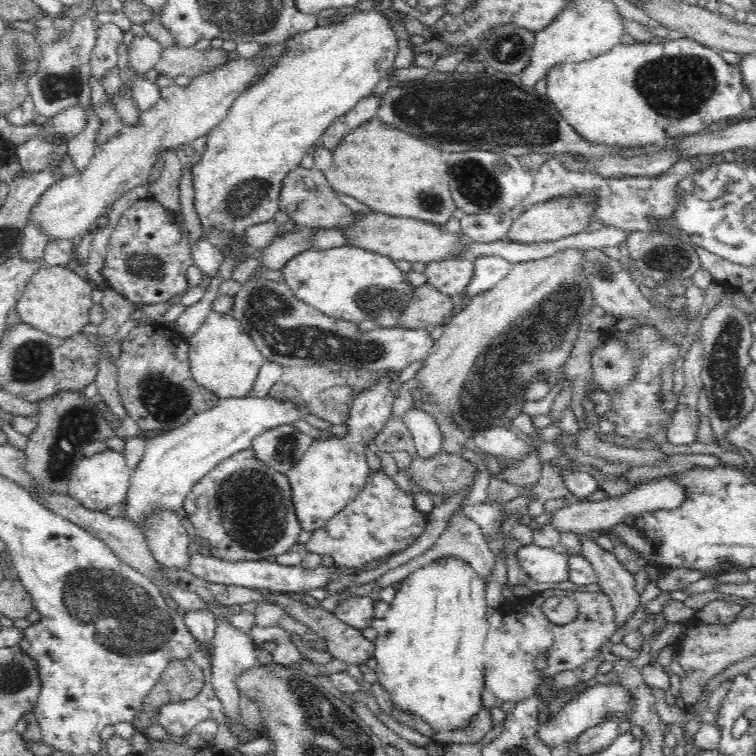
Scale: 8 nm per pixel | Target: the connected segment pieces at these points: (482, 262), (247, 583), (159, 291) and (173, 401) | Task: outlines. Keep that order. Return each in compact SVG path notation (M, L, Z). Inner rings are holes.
M486 255L477 258L474 261L474 280L465 293L471 298L487 288L492 288L509 273L512 265L514 264L502 256Z
M200 553L192 556L192 567L194 576L209 582L286 594L298 593L311 588L323 588L327 582L333 580L333 576L336 574L334 567L328 569L321 566L314 573L304 573L300 566L284 566L266 560L226 560L212 556L206 557Z
M138 200L124 211L109 233L104 277L113 290L134 301L155 304L189 289L186 269L193 264L193 256L188 231L172 224L157 202Z
M153 322L133 327L121 343L121 353L114 365L122 403L128 409L131 418L142 428L143 433L154 434L176 430L190 423L190 420L198 414L218 406L220 399L218 394L198 383L192 375L186 335L170 327L170 324Z

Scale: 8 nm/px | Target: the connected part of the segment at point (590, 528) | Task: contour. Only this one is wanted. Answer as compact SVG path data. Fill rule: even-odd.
M658 478L650 485L641 487L638 491L629 491L629 494L622 499L604 500L592 503L573 503L564 508L558 508L552 514L548 526L551 526L558 534L577 534L586 536L594 532L606 533L612 525L624 520L633 520L646 510L660 510L660 508L678 508L684 500L684 493L670 481L670 479Z

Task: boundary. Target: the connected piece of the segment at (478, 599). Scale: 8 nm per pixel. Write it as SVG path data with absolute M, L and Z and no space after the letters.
M452 560L450 564L428 564L422 569L410 574L405 580L401 582L402 587L396 592L393 602L390 604L391 608L387 615L383 618L374 620L372 627L377 630L376 652L374 654L377 660L377 668L375 673L377 682L388 693L389 699L393 707L400 715L406 715L412 723L424 723L430 732L433 734L458 734L464 732L468 728L472 728L472 720L482 712L484 707L483 692L485 688L485 674L484 661L485 654L483 649L485 634L488 630L486 612L486 590L488 582L482 579L466 562L459 562L459 560Z

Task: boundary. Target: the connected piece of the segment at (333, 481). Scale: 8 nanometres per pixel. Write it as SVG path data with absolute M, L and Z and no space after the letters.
M381 376L380 382L370 390L356 394L351 406L346 424L346 434L344 438L324 438L314 441L307 452L295 468L292 468L285 476L288 478L294 513L300 525L301 532L314 532L326 526L338 514L342 513L350 504L354 503L359 497L360 492L368 487L368 478L372 474L368 466L368 450L373 450L374 442L378 434L386 426L392 416L392 404L395 396L388 389L387 378Z

